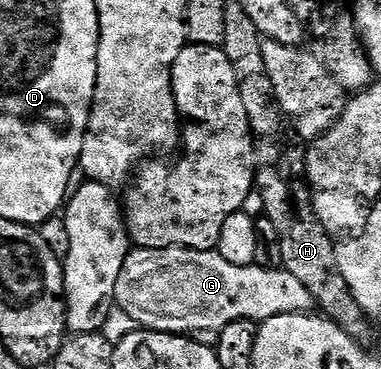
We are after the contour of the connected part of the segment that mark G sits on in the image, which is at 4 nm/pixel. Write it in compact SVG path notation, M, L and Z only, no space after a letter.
M186 247L130 250L125 258L123 273L119 273L119 285L115 285L116 306L132 318L138 328L147 331L166 331L168 335L188 336L197 330L220 332L231 321L250 319L258 325L276 315L300 315L314 310L311 293L291 273L284 269L269 270L258 267L236 267L212 251L192 251Z

